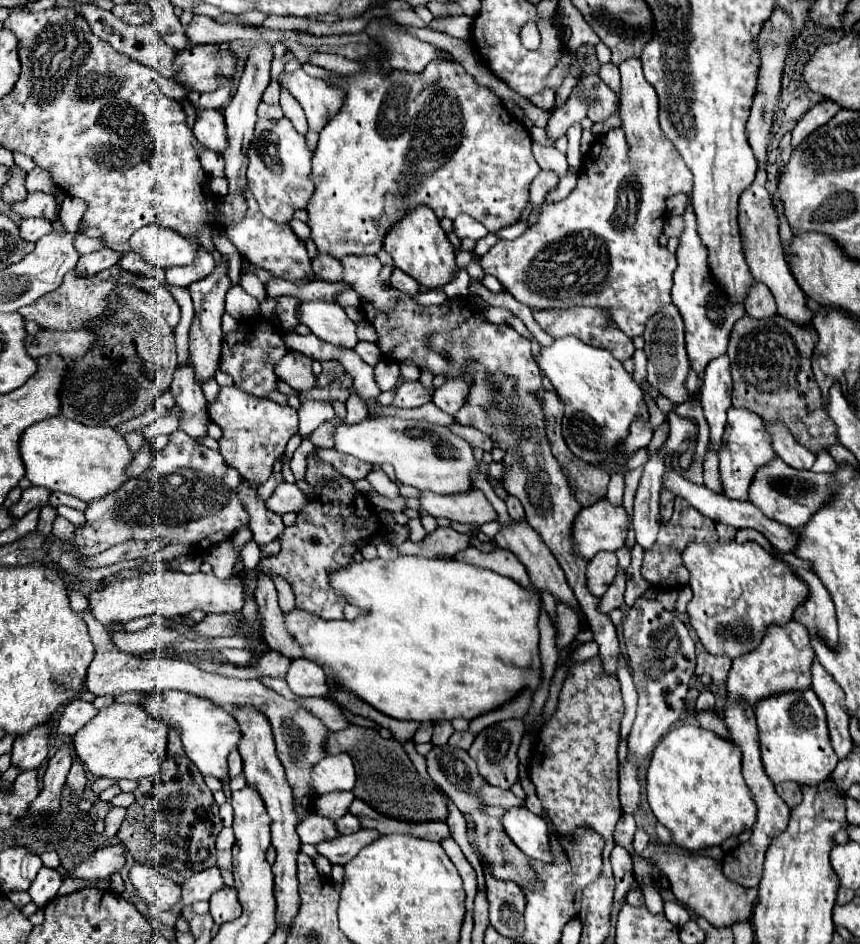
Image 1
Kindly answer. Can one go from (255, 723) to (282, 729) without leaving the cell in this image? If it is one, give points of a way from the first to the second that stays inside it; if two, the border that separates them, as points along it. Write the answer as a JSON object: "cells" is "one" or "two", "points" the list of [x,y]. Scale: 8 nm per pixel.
{"cells":"two","points":[[234,716],[234,712],[237,709],[253,708],[269,720],[277,755],[283,764],[287,781],[293,790],[295,808]]}

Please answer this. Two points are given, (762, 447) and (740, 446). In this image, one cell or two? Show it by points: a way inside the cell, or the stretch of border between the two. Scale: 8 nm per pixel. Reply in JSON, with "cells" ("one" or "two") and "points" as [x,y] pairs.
{"cells":"one","points":[[752,449]]}

